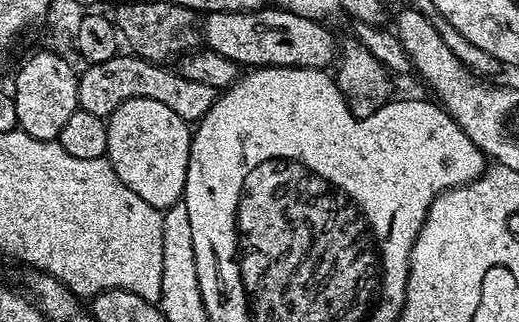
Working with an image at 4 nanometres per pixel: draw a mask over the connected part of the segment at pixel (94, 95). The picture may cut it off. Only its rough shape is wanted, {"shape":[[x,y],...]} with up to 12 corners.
{"shape":[[129,52],[84,67],[77,105],[95,116],[159,100],[196,124],[218,90]]}

